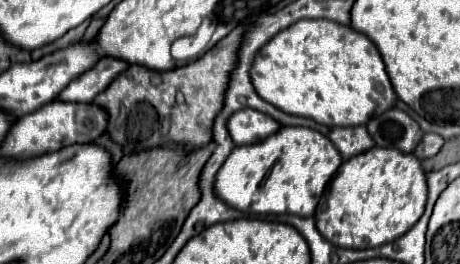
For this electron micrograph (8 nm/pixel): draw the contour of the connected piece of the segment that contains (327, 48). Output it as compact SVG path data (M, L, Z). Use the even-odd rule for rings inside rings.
M303 19L289 25L285 31L279 31L277 37L257 51L249 77L263 101L289 115L309 117L327 127L365 125L375 113L393 107L397 99L377 47L363 33L345 25L337 25L329 19Z

